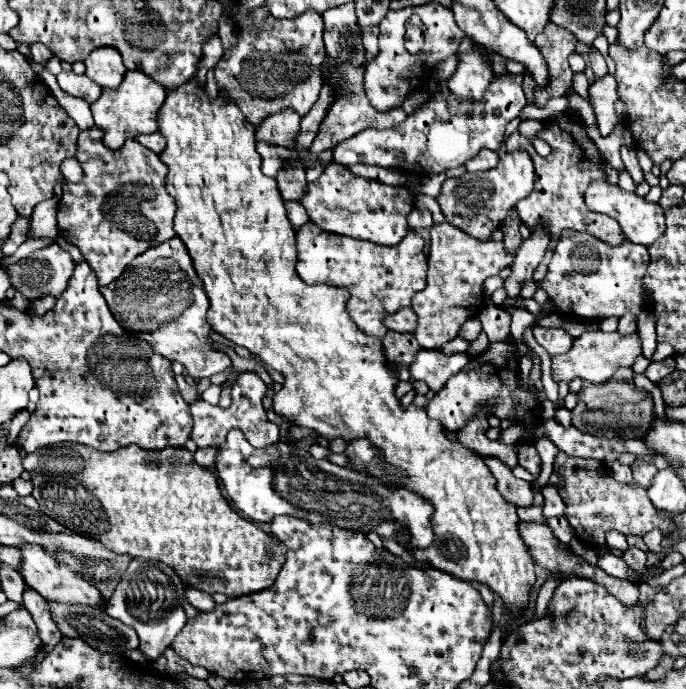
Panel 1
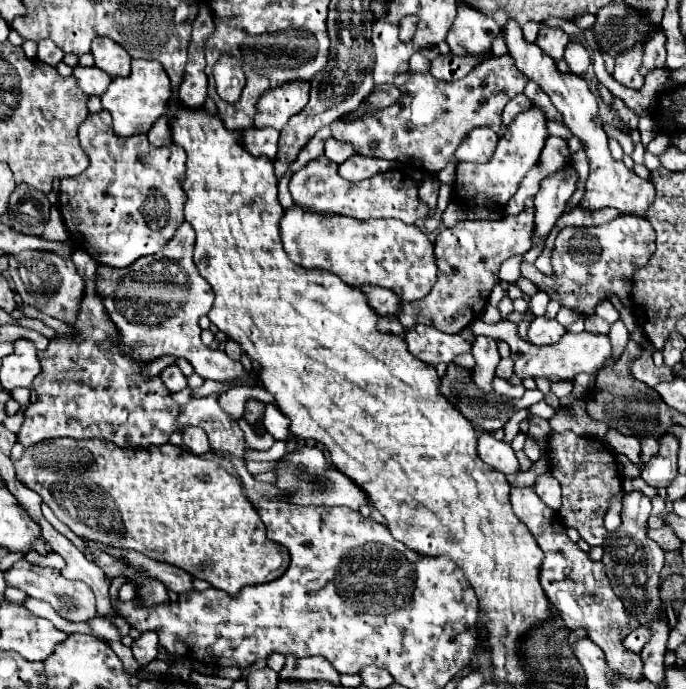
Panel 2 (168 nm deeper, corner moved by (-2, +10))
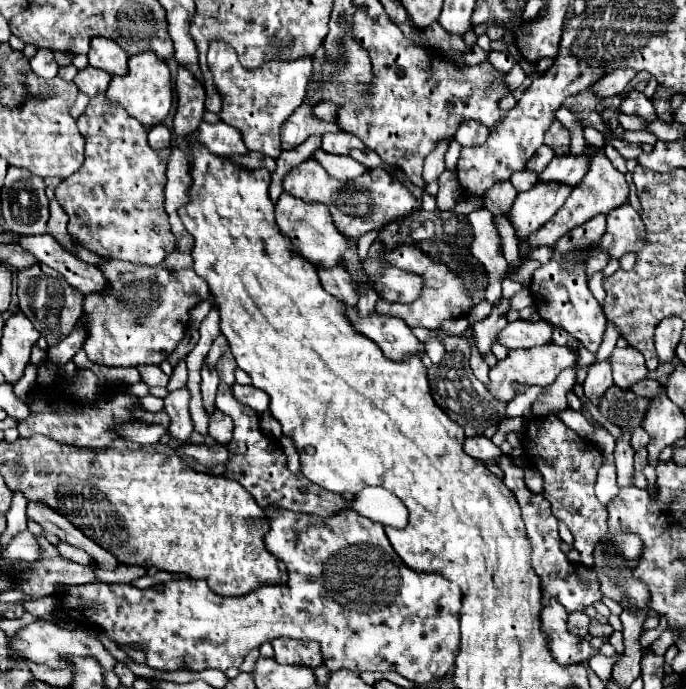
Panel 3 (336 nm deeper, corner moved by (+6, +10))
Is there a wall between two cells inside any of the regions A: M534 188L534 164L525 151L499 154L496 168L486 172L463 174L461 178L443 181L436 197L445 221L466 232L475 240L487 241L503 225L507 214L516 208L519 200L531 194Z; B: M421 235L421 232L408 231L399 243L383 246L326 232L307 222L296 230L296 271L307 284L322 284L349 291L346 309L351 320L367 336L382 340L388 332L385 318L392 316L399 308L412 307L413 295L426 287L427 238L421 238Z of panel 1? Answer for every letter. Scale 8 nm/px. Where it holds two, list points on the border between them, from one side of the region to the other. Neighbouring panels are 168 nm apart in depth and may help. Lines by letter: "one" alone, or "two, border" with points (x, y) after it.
A: one
B: one

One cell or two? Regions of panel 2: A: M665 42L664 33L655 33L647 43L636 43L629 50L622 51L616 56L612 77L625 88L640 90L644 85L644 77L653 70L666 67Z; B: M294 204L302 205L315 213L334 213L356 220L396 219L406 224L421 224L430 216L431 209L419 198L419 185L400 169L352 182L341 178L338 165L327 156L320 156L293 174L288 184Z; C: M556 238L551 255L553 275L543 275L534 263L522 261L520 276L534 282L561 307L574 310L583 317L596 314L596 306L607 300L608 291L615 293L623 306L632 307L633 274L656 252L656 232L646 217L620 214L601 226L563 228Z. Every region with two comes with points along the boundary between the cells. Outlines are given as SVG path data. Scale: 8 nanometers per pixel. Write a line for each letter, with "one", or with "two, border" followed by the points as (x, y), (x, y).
A: two, border (643, 44), (643, 57), (639, 72), (644, 76)
B: one
C: one

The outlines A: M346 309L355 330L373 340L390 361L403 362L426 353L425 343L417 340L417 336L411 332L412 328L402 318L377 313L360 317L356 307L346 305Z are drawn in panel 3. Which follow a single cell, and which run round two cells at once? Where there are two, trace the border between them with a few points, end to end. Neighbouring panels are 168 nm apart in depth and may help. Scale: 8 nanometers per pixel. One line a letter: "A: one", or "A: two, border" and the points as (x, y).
A: one

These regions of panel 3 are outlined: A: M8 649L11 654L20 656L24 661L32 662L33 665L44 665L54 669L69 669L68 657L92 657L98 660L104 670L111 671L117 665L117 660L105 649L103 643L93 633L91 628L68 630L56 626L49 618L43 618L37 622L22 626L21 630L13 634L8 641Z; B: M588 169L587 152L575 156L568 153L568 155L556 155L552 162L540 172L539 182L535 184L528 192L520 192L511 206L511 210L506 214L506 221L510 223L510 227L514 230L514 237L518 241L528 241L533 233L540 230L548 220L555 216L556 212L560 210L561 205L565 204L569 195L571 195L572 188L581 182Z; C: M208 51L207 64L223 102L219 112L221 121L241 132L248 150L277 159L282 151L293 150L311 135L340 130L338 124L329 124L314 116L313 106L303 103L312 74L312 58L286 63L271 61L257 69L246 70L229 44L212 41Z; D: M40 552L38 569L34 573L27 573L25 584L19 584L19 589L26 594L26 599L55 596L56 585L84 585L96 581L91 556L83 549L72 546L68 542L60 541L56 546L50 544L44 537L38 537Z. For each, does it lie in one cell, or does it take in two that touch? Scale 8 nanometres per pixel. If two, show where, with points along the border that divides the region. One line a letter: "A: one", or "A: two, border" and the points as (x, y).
A: one
B: two, border (538, 183), (565, 184), (571, 189)
C: two, border (303, 105), (283, 123), (279, 130), (280, 147), (282, 150)
D: two, border (56, 546), (56, 551), (67, 559), (92, 566)

